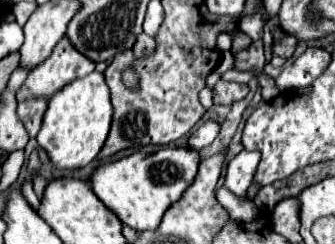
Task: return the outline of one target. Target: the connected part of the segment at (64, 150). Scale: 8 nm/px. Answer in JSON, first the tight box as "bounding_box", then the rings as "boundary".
{"bounding_box":[36,71,112,169],"boundary":[[[94,71],[54,93],[54,97],[48,101],[44,123],[36,141],[48,153],[56,169],[80,169],[100,153],[110,131],[110,121],[112,121],[110,91],[104,81],[104,75]]]}

